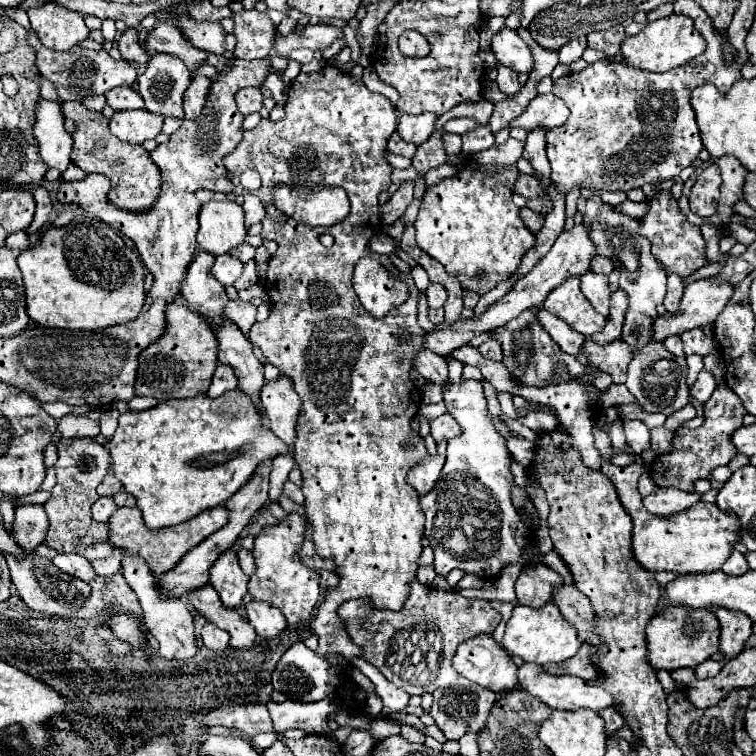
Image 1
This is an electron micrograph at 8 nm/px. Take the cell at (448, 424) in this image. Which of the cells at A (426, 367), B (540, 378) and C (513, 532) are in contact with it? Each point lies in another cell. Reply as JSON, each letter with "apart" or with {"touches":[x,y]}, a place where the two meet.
{"A":"apart","B":"apart","C":{"touches":[458,424]}}

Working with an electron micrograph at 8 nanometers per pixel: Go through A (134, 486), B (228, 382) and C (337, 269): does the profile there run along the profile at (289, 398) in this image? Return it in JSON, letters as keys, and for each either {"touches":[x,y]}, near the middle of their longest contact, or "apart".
{"A":{"touches":[275,434]},"B":"apart","C":{"touches":[300,407]}}

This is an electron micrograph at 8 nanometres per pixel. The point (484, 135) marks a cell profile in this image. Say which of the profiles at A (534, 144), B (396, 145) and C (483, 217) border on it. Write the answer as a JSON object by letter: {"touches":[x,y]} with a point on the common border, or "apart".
{"A":"apart","B":"apart","C":{"touches":[480,151]}}

